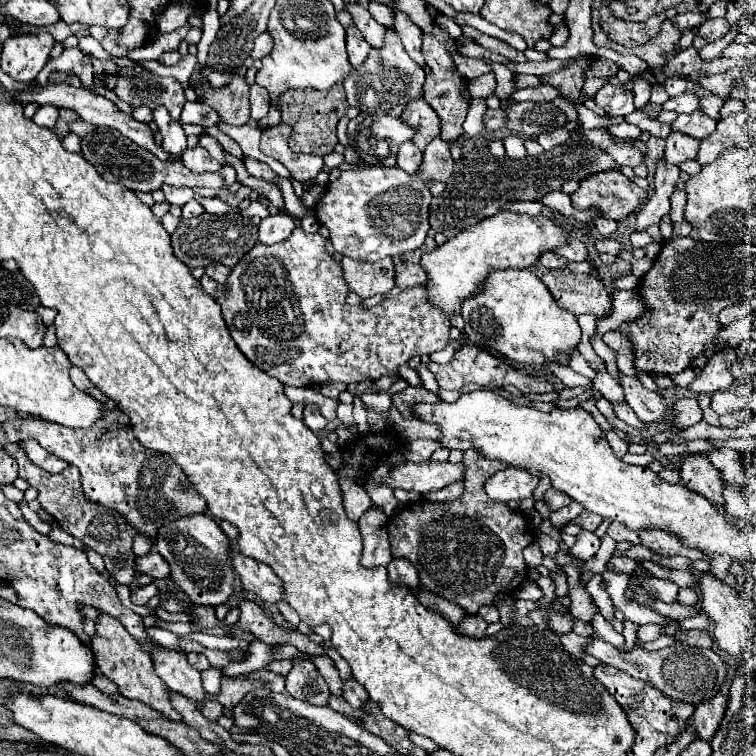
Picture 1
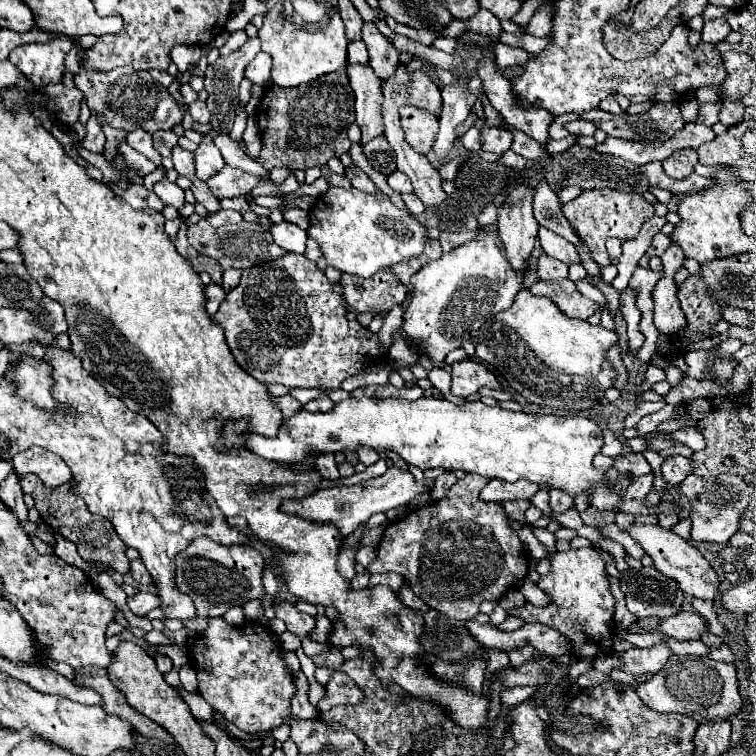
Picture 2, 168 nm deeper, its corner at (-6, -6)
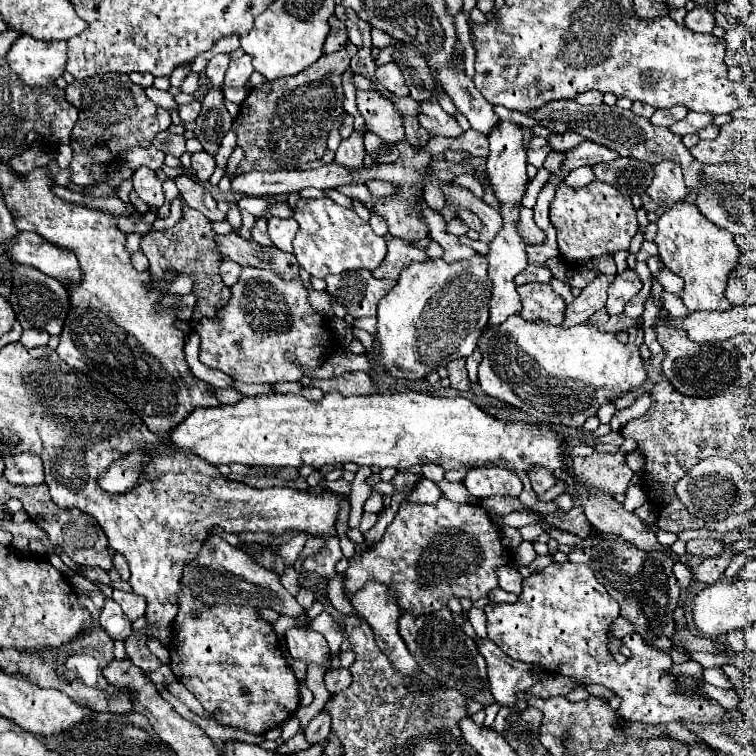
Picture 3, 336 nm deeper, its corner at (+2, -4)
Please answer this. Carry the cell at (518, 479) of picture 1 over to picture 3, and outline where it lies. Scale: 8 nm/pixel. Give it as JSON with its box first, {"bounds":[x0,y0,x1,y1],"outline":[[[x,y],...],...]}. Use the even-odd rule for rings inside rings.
{"bounds":[464,468,522,498],"outline":[[[472,468],[464,478],[464,486],[474,498],[488,498],[496,494],[520,496],[522,482],[512,470],[506,468]]]}

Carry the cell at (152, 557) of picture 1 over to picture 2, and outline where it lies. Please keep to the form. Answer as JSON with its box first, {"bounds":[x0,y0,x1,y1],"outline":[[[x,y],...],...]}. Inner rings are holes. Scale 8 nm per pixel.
{"bounds":[130,560,152,586],"outline":[[[140,560],[130,562],[130,574],[132,574],[132,578],[134,578],[138,584],[142,584],[142,586],[152,586],[152,576],[148,574],[146,566],[144,566]]]}

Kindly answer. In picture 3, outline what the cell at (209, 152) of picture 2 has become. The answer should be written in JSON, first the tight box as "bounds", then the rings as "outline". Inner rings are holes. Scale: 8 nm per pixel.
{"bounds":[192,152,216,182],"outline":[[[196,152],[196,154],[192,154],[192,170],[196,172],[196,176],[200,180],[206,182],[212,176],[214,168],[216,168],[214,156],[210,156],[208,152]]]}

